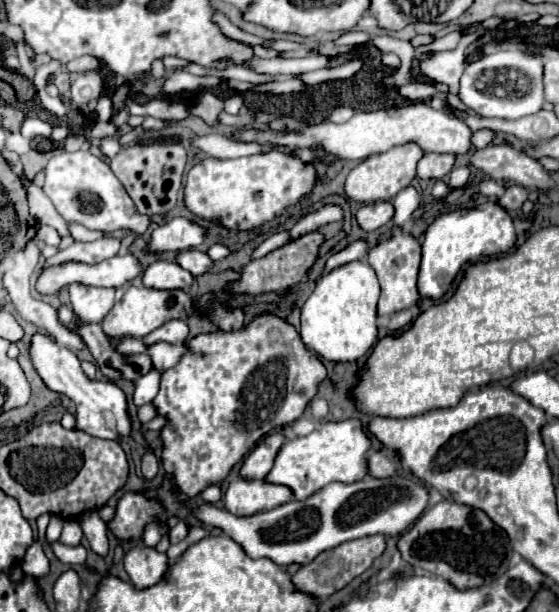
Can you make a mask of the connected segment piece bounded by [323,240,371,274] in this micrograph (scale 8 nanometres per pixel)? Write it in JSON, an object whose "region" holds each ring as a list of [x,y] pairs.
{"region":[[[355,240],[355,242],[351,242],[349,246],[345,246],[343,250],[331,254],[331,256],[327,258],[327,262],[325,262],[325,270],[323,270],[323,272],[327,274],[327,272],[331,272],[333,268],[339,268],[339,266],[343,266],[343,264],[347,264],[347,262],[363,260],[369,250],[371,250],[371,244],[369,244],[367,240]]]}

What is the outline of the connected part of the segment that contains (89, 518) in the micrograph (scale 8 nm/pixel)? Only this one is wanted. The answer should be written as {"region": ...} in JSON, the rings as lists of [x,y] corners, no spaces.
{"region":[[[87,512],[83,514],[83,518],[79,520],[89,544],[91,544],[91,550],[99,556],[107,556],[109,551],[109,540],[107,540],[107,524],[99,518],[97,512]]]}

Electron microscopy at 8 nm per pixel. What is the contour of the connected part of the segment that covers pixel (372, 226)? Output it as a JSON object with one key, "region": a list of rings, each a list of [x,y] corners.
{"region":[[[373,202],[365,204],[355,212],[355,220],[365,232],[373,232],[377,228],[383,228],[391,222],[395,214],[395,208],[391,202]]]}

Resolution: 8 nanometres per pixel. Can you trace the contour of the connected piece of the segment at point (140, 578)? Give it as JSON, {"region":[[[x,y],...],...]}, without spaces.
{"region":[[[135,544],[125,554],[125,570],[135,588],[149,588],[161,580],[169,570],[169,560],[165,554],[149,548],[145,544]]]}

